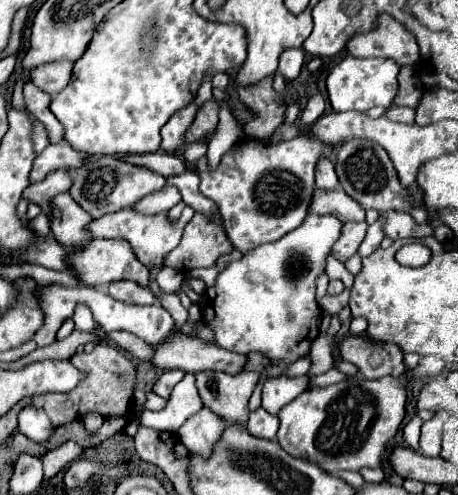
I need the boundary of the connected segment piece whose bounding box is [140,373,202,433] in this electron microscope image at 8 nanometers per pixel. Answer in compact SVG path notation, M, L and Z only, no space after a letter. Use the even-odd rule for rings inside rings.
M186 373L184 379L174 387L166 409L162 411L148 411L144 409L140 415L140 423L152 429L176 433L180 425L196 411L200 411L202 401L194 383L194 375Z

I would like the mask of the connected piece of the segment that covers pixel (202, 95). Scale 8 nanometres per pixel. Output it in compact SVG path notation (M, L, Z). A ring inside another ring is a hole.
M206 77L204 79L204 83L202 83L202 87L198 89L198 97L196 97L196 107L200 109L206 101L210 101L212 99L212 85L210 85L210 77Z

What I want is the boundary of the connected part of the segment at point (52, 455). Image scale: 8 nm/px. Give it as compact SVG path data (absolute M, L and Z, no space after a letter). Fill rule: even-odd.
M67 441L57 449L46 453L42 458L44 479L53 478L67 464L78 459L82 453L83 449L73 441Z

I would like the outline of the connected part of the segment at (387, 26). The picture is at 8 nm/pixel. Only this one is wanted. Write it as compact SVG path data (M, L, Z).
M380 17L376 31L356 35L346 45L350 55L356 57L390 57L398 65L412 65L420 61L420 51L416 39L392 17Z

